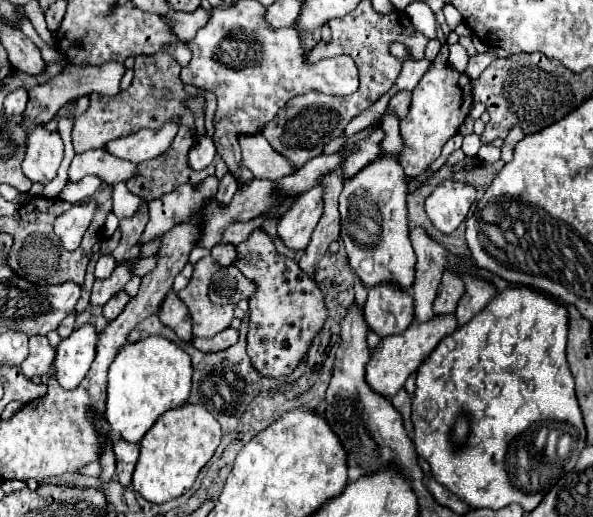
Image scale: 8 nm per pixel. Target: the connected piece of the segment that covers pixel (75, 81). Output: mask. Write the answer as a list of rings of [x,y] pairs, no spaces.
[[[105,62],[103,66],[71,66],[69,70],[57,74],[55,78],[47,80],[45,84],[39,84],[29,90],[29,102],[25,110],[25,120],[21,122],[27,130],[33,130],[39,124],[49,122],[65,102],[77,100],[79,96],[97,92],[97,94],[117,94],[117,86],[121,82],[121,76],[125,74],[125,66],[119,62]]]

